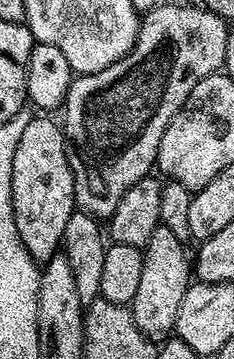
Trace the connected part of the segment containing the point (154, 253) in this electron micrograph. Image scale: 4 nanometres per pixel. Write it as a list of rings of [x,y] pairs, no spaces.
[[[159,225],[142,248],[142,280],[138,282],[138,292],[135,293],[130,308],[134,321],[147,337],[164,339],[175,330],[178,307],[182,303],[182,295],[186,295],[193,280],[194,269],[190,264],[190,253],[184,250],[185,242],[180,241],[178,235],[170,231],[170,227]]]

